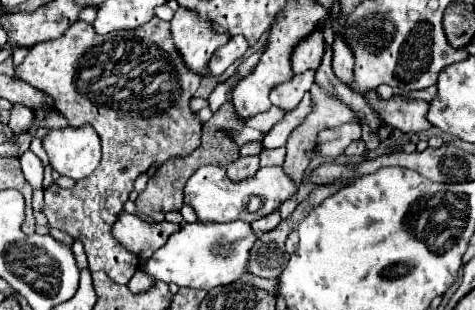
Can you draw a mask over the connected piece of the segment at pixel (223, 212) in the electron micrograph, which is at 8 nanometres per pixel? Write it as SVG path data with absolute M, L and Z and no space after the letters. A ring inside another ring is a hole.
M202 166L198 168L190 180L186 182L184 188L184 202L190 204L200 222L212 220L212 222L232 222L232 220L244 220L244 222L254 222L262 216L268 216L276 208L280 208L282 202L292 198L298 192L298 184L282 170L282 166L272 166L272 168L260 168L256 176L246 178L244 182L230 182L226 176L226 170L220 166ZM256 200L256 210L248 210L248 204Z

